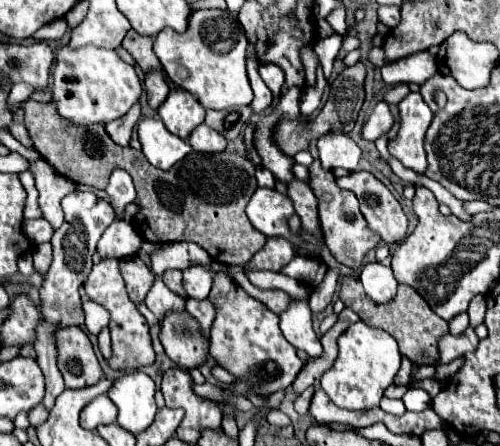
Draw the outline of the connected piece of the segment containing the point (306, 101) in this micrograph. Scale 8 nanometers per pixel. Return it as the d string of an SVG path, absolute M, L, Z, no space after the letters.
M321 64L317 68L316 75L315 87L305 88L300 100L300 112L307 116L310 116L320 106L323 91L328 84L328 81L324 77Z

